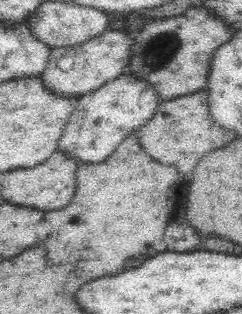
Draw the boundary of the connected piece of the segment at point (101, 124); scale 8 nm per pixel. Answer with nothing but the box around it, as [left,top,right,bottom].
[59,70,158,162]

